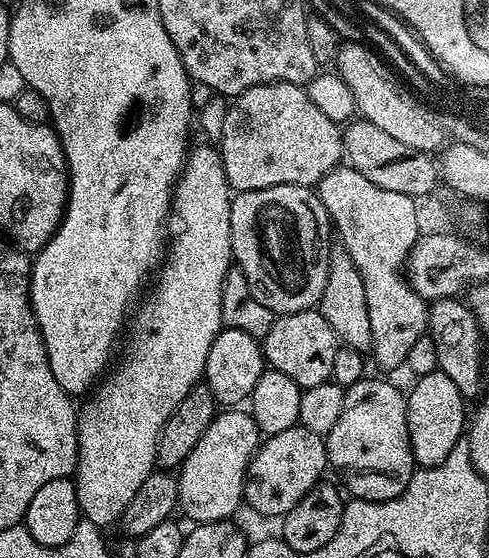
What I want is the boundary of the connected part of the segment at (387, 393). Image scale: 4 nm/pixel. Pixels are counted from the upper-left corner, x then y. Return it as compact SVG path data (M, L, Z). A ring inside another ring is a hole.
M365 376L360 382L347 387L342 400L342 412L334 423L334 428L326 436L328 447L328 466L336 469L338 477L344 481L343 489L349 490L352 498L367 502L394 500L410 484L416 461L410 448L408 431L408 400L405 391L399 390L392 382Z

